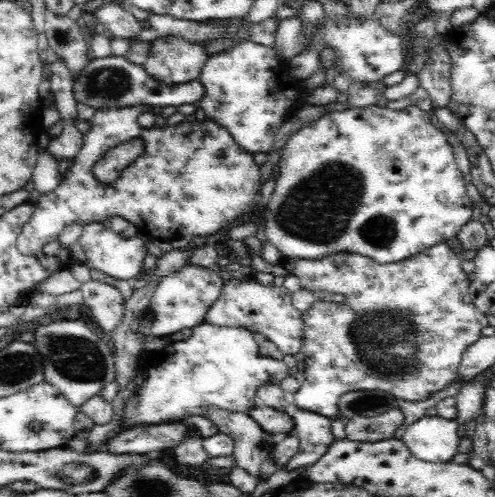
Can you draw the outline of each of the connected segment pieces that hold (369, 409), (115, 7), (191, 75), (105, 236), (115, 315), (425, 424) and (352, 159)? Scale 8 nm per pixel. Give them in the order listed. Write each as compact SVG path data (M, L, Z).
M381 390L354 391L340 396L335 406L335 415L342 421L354 419L355 417L371 418L378 414L384 414L385 411L393 407L398 408L398 404L397 398L391 394L386 394Z
M119 1L104 2L102 6L91 12L96 18L98 27L110 30L115 37L135 38L141 29L141 21L132 13L120 7Z
M178 35L158 37L143 44L149 49L149 52L141 65L155 81L164 82L166 85L179 85L180 83L196 81L204 69L205 62L211 56L204 44L204 41L186 41Z
M103 223L87 224L76 241L84 251L82 261L90 271L102 272L102 274L116 278L116 280L129 281L138 276L144 257L147 255L144 247L144 243L147 241L145 236L138 233L135 238L125 239Z
M91 280L80 287L84 304L90 307L94 320L106 333L112 335L123 324L125 318L125 299L117 288L96 284Z
M437 415L424 416L406 427L401 441L410 453L424 462L448 462L456 454L456 447L460 441L456 430L456 420L447 420Z
M379 105L376 106L367 106L367 107L348 107L346 110L343 111L332 111L328 114L326 114L324 117L318 119L315 124L312 125L306 125L306 127L302 127L298 131L293 134L290 139L287 141L285 146L283 147L284 150L281 154L280 160L278 160L277 166L278 170L276 171L275 175L275 189L271 194L270 200L266 203L264 206L264 232L265 236L267 238L268 243L272 243L280 252L281 256L285 259L318 259L318 258L324 258L325 256L328 256L330 254L334 253L352 253L352 254L361 254L362 256L367 256L372 258L372 260L382 263L382 264L388 264L389 262L400 262L403 261L405 258L416 256L417 254L420 254L421 252L424 252L427 248L430 248L431 246L434 246L437 242L449 242L449 239L452 238L452 236L457 236L457 232L460 230L461 226L468 222L471 218L475 217L477 213L475 212L473 208L473 202L470 201L470 197L466 195L466 191L464 190L465 186L465 179L464 175L458 171L458 167L456 166L456 163L454 163L456 157L453 154L453 148L450 146L446 139L444 133L442 131L438 130L436 126L432 123L432 119L430 119L430 114L426 111L421 110L420 108L414 106L414 105L408 105L407 107L404 107L402 110L391 110L387 107L380 107Z

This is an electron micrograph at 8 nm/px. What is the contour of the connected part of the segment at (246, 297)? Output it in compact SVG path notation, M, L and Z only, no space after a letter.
M246 277L243 283L236 280L225 282L221 298L207 313L206 322L218 326L246 328L252 334L260 332L284 356L300 353L304 338L302 314L292 307L292 298L284 293L284 290L286 289L274 289L272 284L268 287L260 287L254 283L254 278L249 277Z

